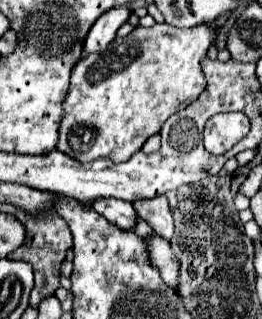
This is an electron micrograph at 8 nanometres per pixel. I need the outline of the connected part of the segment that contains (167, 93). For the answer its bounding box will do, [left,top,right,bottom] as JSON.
[57,23,217,163]

